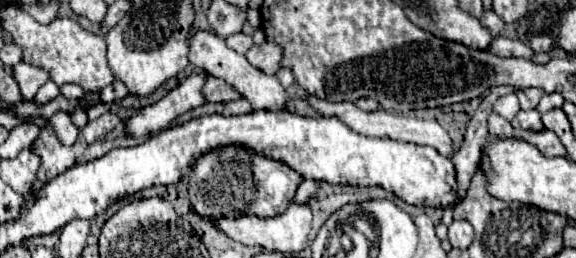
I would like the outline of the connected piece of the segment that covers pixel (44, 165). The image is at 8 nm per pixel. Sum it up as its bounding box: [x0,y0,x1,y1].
[31,126,85,182]

